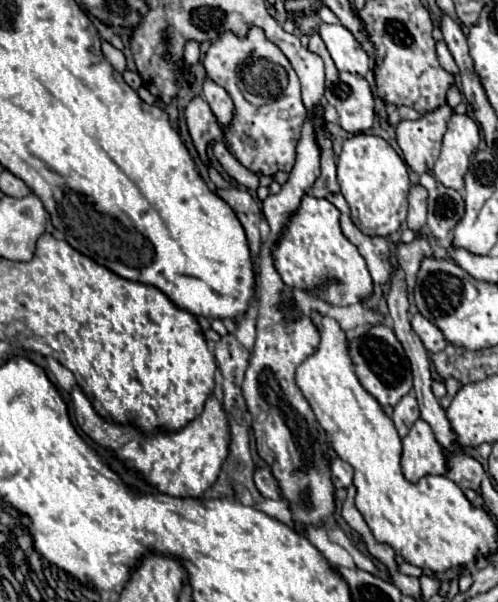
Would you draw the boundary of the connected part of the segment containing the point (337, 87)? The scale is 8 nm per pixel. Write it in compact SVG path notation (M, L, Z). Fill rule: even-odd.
M312 34L310 36L310 44L308 44L308 50L318 54L322 60L324 60L324 66L326 66L326 90L324 90L324 98L336 108L338 112L338 124L346 130L346 132L352 132L352 134L358 134L358 132L366 132L370 130L372 122L374 122L374 96L372 96L372 90L368 86L368 82L364 78L356 78L354 74L348 74L348 72L338 72L320 34Z

